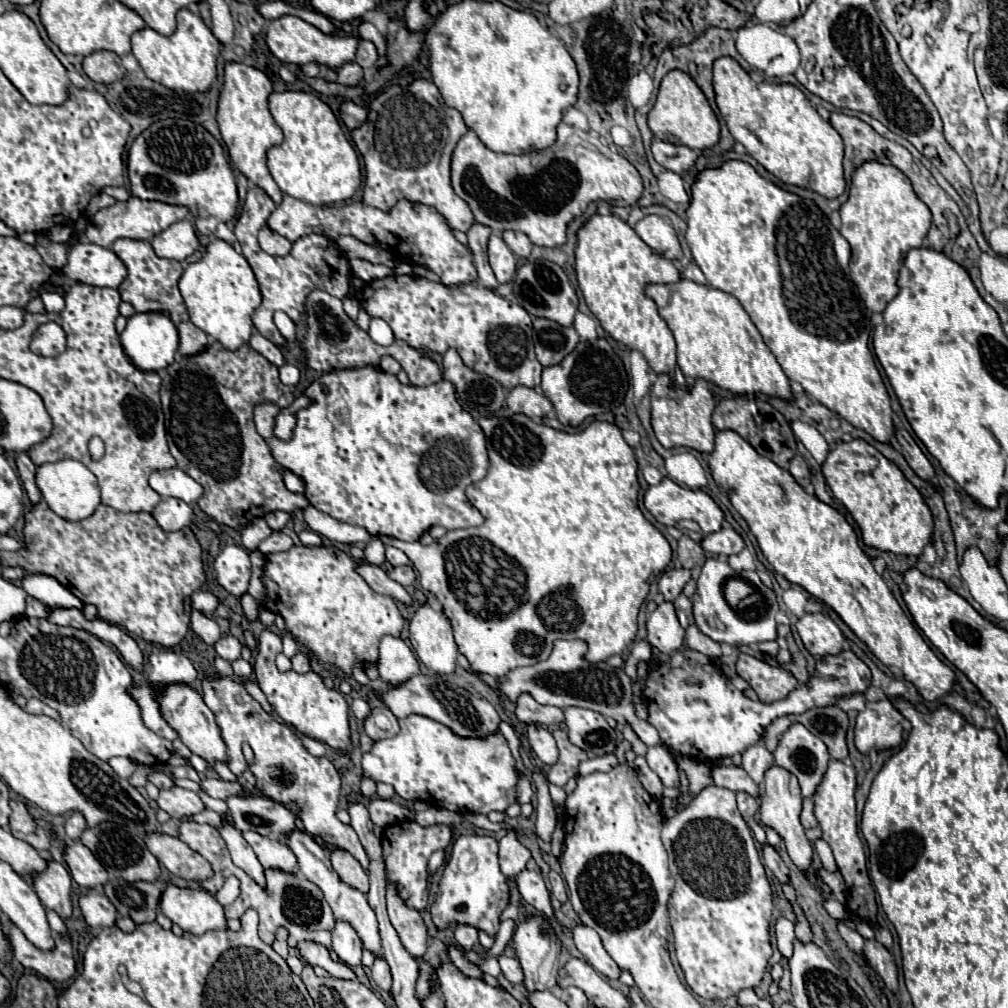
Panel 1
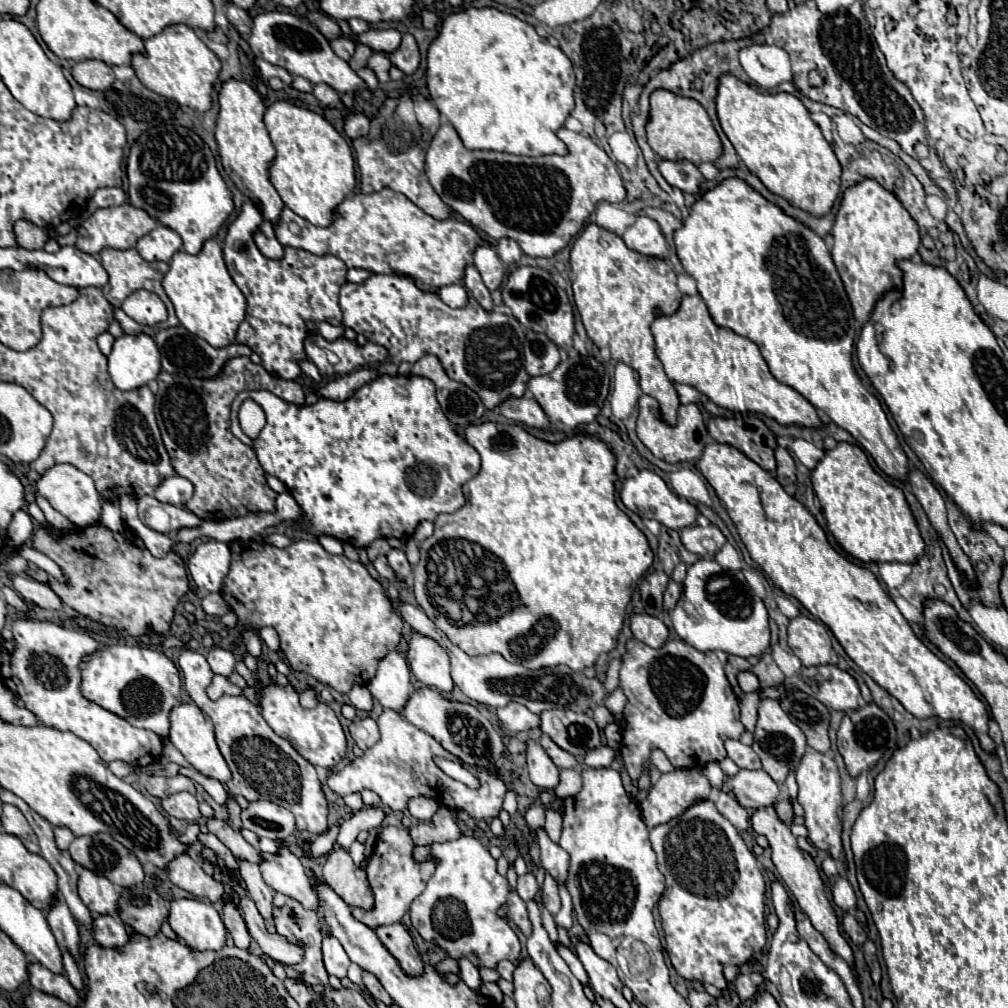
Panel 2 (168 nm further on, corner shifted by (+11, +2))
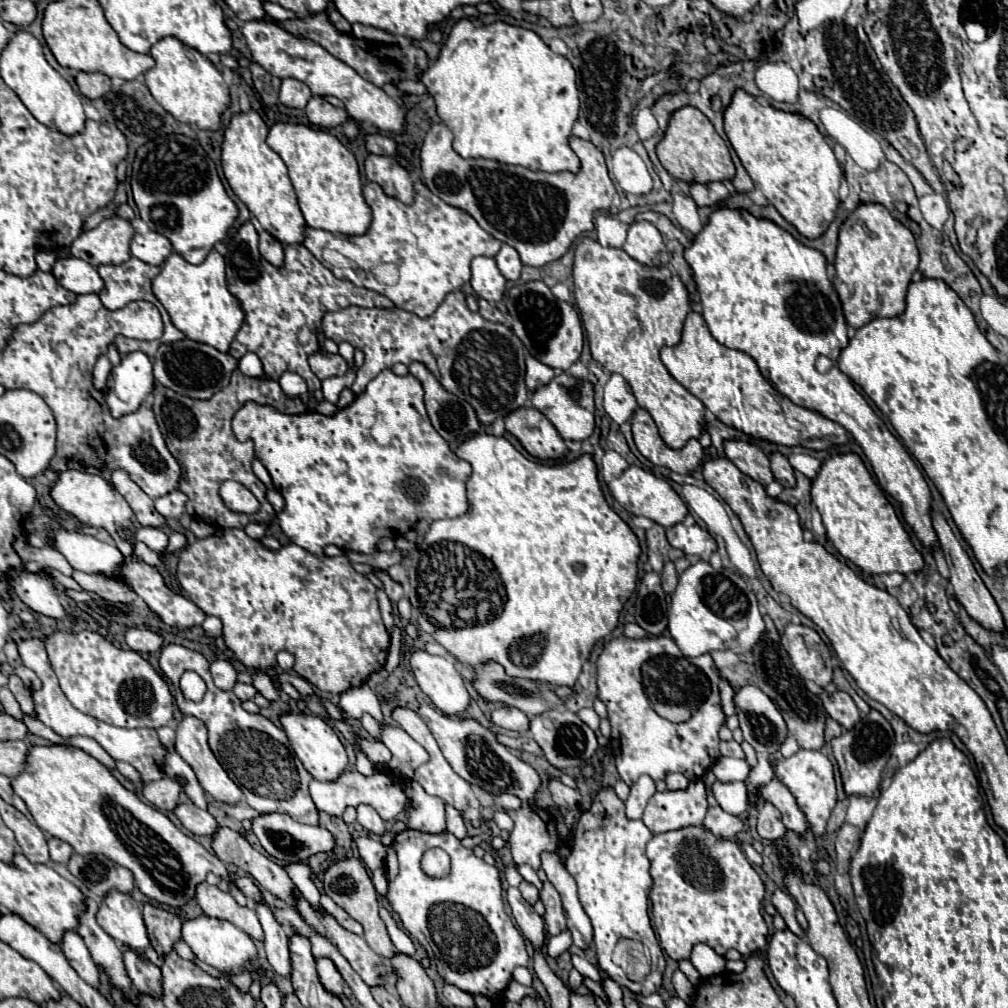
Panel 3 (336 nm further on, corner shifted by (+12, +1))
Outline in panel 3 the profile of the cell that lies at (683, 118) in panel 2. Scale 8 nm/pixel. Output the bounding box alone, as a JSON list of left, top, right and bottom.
[656,107,736,183]

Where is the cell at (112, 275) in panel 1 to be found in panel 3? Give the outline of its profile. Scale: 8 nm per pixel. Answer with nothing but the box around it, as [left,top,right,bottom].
[52,257,104,295]

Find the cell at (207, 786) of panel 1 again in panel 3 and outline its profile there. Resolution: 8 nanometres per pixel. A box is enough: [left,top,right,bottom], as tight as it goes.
[142,779,182,811]

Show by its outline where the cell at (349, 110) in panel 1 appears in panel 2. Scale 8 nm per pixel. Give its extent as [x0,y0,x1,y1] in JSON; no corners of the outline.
[345,114,369,138]

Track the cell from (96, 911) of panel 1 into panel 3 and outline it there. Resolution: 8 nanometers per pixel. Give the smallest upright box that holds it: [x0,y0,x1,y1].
[122,947,162,997]

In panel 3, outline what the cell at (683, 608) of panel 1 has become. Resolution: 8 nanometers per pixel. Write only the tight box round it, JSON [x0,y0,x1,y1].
[660,561,678,593]

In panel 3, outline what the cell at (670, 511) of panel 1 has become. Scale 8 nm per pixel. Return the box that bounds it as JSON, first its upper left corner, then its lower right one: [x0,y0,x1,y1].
[608,465,688,529]

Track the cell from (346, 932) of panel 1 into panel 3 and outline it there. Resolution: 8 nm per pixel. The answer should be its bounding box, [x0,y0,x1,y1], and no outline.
[318,959,344,995]

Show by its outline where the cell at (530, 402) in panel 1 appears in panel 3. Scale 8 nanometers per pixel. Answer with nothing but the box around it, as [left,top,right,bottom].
[504,407,568,459]

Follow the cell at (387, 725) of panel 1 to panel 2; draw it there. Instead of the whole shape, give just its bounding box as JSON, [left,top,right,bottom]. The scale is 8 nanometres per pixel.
[349,716,379,750]

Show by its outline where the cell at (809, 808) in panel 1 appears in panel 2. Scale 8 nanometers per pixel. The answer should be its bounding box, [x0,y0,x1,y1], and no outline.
[775,798,793,824]

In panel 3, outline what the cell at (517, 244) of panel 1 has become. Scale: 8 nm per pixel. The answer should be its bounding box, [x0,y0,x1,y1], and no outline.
[496,243,522,281]

